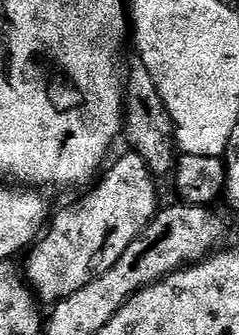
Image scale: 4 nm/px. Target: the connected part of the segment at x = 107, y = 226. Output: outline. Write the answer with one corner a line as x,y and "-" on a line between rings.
126,150
112,164
101,173
100,179
79,204
53,213
48,227
25,257
24,275
43,305
53,306
68,298
68,294
76,294
76,290
88,286
90,280
100,278
100,274
108,274
108,270
120,262
120,254
136,242
138,235
160,211
155,173
138,152

